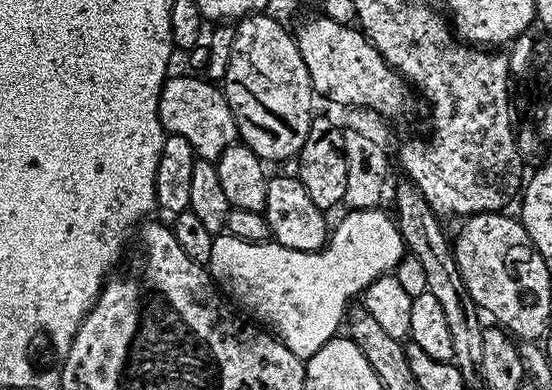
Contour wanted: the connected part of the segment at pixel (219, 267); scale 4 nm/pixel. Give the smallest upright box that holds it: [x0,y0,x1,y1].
[206,210,406,361]

